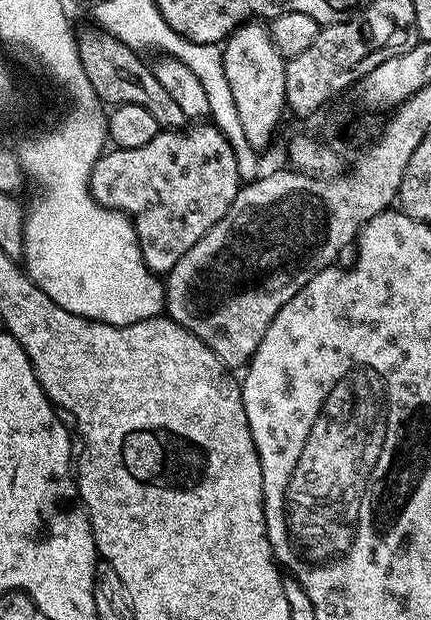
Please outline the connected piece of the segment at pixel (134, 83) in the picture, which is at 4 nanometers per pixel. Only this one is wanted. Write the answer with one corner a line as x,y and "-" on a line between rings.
92,28
77,37
77,50
83,63
83,71
87,71
87,79
91,79
91,87
95,87
98,99
109,107
141,105
146,111
151,111
151,115
155,115
162,130
186,128
187,118
179,103
175,103
175,99
162,87
159,79
155,79
152,68
141,62
142,54
127,47
104,29

